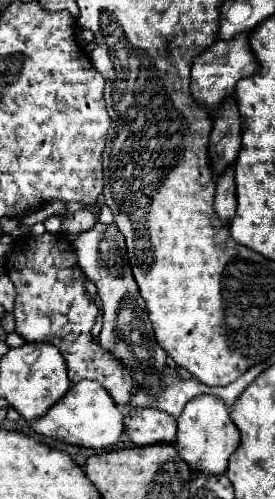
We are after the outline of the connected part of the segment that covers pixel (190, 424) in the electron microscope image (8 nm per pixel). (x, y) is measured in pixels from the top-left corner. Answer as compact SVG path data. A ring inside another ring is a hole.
M216 396L192 398L178 418L178 438L176 448L182 460L190 464L192 470L202 470L206 474L222 474L228 466L230 454L240 444L240 432L230 418L228 406Z

